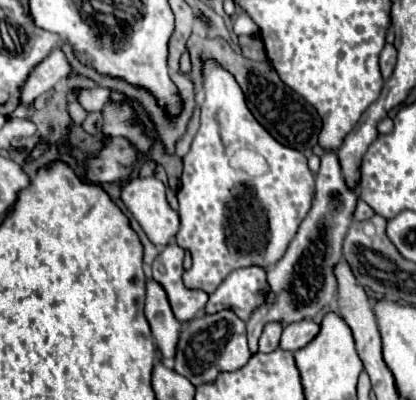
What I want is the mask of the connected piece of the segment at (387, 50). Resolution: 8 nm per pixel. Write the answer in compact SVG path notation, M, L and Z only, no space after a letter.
M385 44L379 60L381 60L381 74L387 80L391 76L391 72L393 72L393 68L395 68L395 62L397 62L397 50L395 50L395 46L393 44Z

